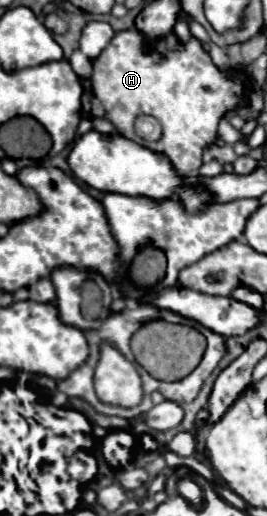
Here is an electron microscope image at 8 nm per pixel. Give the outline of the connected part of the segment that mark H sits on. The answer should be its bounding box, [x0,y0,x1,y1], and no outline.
[91,29,251,175]

